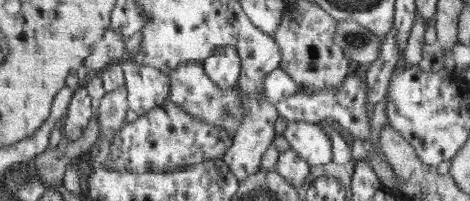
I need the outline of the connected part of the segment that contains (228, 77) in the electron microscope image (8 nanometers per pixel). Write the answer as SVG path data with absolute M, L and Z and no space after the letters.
M233 45L221 47L205 62L205 73L223 89L229 91L243 75L243 62Z

